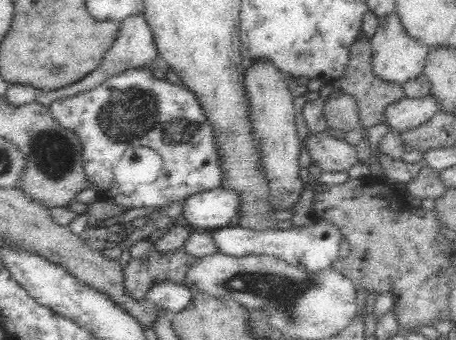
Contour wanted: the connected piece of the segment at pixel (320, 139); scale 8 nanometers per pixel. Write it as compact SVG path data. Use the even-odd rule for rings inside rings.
M326 130L321 133L309 131L304 144L310 161L322 172L343 172L358 163L355 147L349 145L347 141L338 141Z

